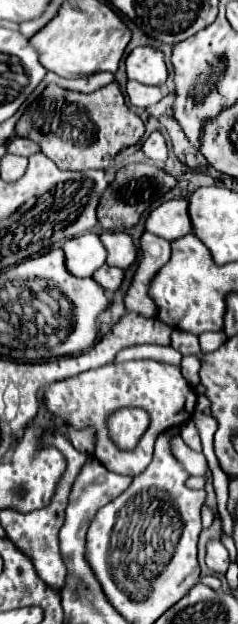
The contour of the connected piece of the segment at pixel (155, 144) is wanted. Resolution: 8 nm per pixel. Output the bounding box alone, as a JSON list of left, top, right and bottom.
[142,133,168,163]

